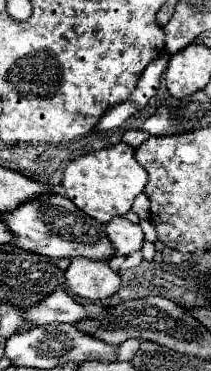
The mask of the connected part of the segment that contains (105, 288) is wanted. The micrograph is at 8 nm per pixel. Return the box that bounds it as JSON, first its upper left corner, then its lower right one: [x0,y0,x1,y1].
[67,258,121,300]

